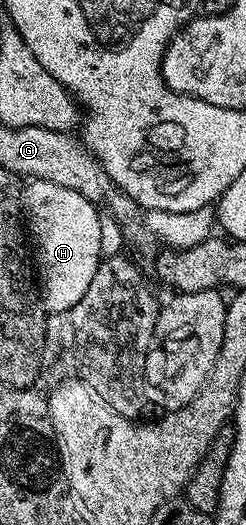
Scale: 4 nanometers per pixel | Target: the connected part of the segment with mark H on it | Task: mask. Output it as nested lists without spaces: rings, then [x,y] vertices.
[[[30,180],[21,195],[23,221],[35,250],[35,269],[39,274],[39,292],[46,314],[67,311],[83,299],[95,271],[103,260],[99,231],[102,214],[79,191],[59,187],[59,183]]]

